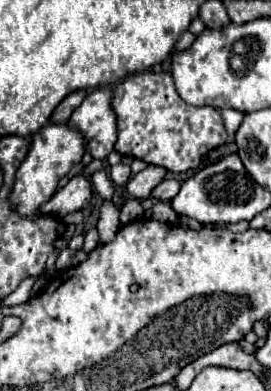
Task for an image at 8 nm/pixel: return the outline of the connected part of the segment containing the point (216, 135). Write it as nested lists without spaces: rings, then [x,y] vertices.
[[[142,71],[126,77],[112,89],[112,111],[116,113],[118,127],[114,151],[160,165],[174,173],[196,169],[202,155],[226,143],[220,111],[214,107],[194,107],[182,101],[170,73]]]

